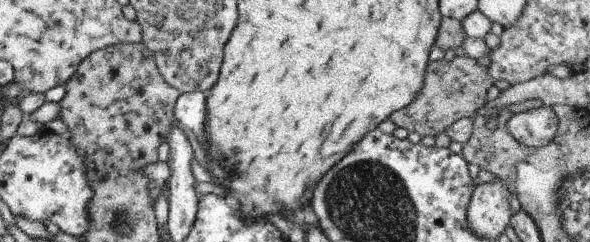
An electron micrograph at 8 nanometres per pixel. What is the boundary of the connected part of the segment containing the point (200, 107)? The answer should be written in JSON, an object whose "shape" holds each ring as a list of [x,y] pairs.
{"shape":[[[201,92],[180,93],[174,102],[174,118],[182,129],[190,130],[203,150],[208,150],[204,140],[205,98]]]}

